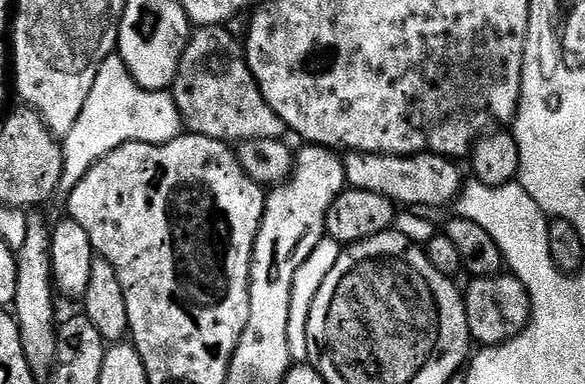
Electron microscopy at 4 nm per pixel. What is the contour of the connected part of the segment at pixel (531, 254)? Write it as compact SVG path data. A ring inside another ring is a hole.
M469 178L461 186L459 195L454 200L455 214L466 221L474 221L494 237L498 249L502 249L507 270L522 281L522 285L530 285L530 289L538 279L560 279L565 272L554 265L550 245L548 244L548 228L544 210L526 193L519 182L513 181L501 187L491 187L478 178Z

